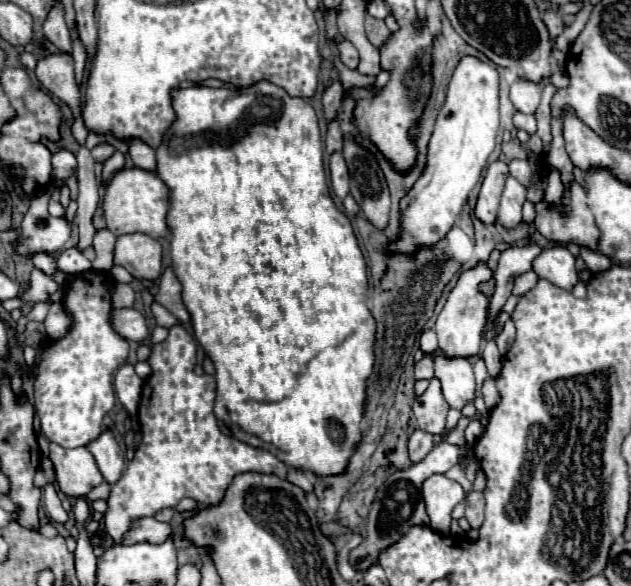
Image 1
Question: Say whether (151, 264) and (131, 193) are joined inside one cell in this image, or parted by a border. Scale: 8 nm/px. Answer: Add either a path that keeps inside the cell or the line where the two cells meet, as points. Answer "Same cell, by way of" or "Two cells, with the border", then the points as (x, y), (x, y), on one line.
Two cells, with the border (117, 237), (123, 236), (124, 234), (142, 233), (147, 234), (152, 238), (161, 240)

